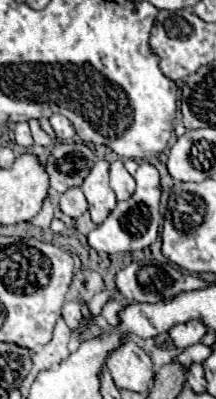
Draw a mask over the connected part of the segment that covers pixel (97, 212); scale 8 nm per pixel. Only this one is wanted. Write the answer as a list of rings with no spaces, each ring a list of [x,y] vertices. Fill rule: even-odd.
[[[98,160],[92,166],[90,174],[86,176],[84,184],[80,186],[88,200],[90,216],[96,224],[106,220],[106,216],[116,208],[116,196],[108,184],[108,168],[110,168],[108,160]]]

